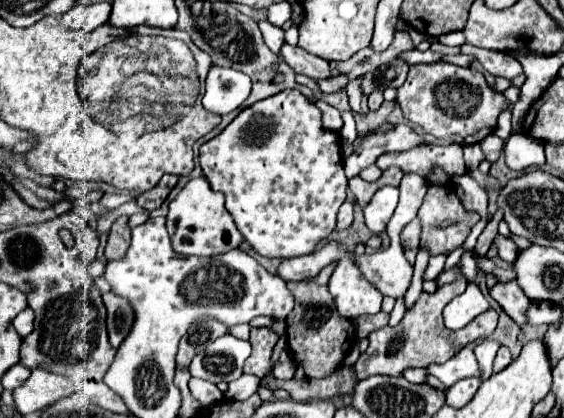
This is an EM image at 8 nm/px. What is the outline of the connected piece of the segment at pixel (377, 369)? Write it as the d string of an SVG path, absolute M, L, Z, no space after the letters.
M464 277L456 279L454 283L446 283L442 287L438 287L434 293L426 293L422 291L418 301L414 303L412 309L408 309L402 317L402 321L396 327L382 327L376 329L368 335L368 349L366 353L360 355L360 359L356 361L356 373L358 373L358 381L372 377L372 375L402 375L404 369L408 367L426 367L430 363L442 363L448 361L452 355L456 355L460 349L464 349L468 343L478 341L478 339L488 339L498 323L498 313L494 309L488 309L486 313L478 315L476 319L472 319L466 327L452 331L444 325L444 317L442 317L442 309L460 293L464 293L468 281Z

